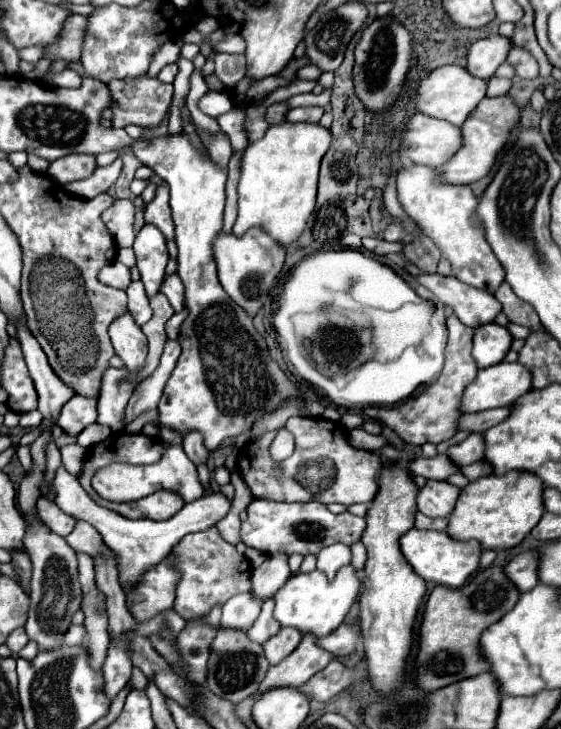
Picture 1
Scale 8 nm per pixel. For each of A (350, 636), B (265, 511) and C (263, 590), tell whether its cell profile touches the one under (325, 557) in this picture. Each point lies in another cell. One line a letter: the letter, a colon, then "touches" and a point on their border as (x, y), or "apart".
A: apart
B: touches (334, 543)
C: apart

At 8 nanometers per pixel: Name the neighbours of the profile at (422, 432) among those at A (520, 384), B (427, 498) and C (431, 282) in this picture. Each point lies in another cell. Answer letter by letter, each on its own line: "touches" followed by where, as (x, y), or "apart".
A: touches (465, 389)
B: apart
C: touches (462, 322)

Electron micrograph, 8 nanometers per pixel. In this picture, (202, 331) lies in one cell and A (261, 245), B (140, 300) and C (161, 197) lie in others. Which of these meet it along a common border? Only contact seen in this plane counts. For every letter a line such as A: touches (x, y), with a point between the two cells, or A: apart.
A: touches (220, 282)
B: apart
C: touches (169, 207)

